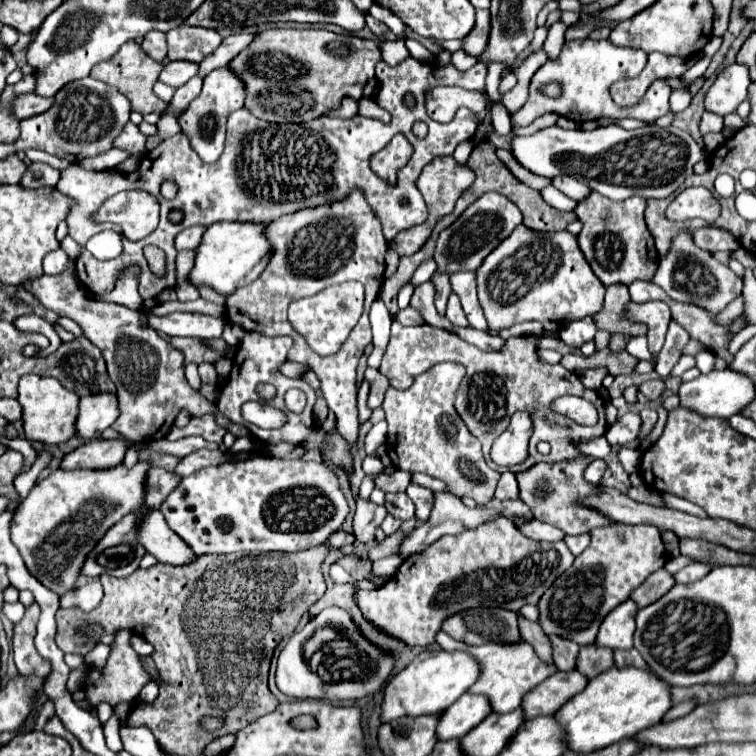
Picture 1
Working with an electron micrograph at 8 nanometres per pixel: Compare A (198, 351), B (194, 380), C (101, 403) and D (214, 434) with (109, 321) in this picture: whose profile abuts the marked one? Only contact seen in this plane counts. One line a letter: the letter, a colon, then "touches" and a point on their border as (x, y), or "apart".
A: touches (179, 351)
B: touches (187, 381)
C: touches (117, 407)
D: touches (203, 414)

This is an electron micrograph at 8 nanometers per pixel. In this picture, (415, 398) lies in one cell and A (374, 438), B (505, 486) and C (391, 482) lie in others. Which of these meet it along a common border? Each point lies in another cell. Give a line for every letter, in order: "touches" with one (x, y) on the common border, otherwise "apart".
A: touches (386, 430)
B: touches (497, 484)
C: touches (404, 470)

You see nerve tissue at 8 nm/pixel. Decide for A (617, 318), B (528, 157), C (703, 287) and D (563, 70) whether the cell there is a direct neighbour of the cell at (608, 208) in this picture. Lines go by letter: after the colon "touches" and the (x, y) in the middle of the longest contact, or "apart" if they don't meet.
A: touches (617, 283)
B: touches (617, 200)
C: touches (656, 268)
D: apart

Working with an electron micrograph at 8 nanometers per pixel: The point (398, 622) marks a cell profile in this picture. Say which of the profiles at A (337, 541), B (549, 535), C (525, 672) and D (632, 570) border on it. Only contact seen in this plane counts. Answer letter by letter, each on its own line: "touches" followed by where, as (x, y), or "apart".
A: apart
B: touches (536, 539)
C: touches (435, 637)
D: touches (555, 580)

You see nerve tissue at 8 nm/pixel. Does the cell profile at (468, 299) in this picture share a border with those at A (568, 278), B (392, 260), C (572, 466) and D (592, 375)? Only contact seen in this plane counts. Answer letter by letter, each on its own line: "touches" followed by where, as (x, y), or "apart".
A: touches (479, 302)
B: apart
C: apart
D: apart

